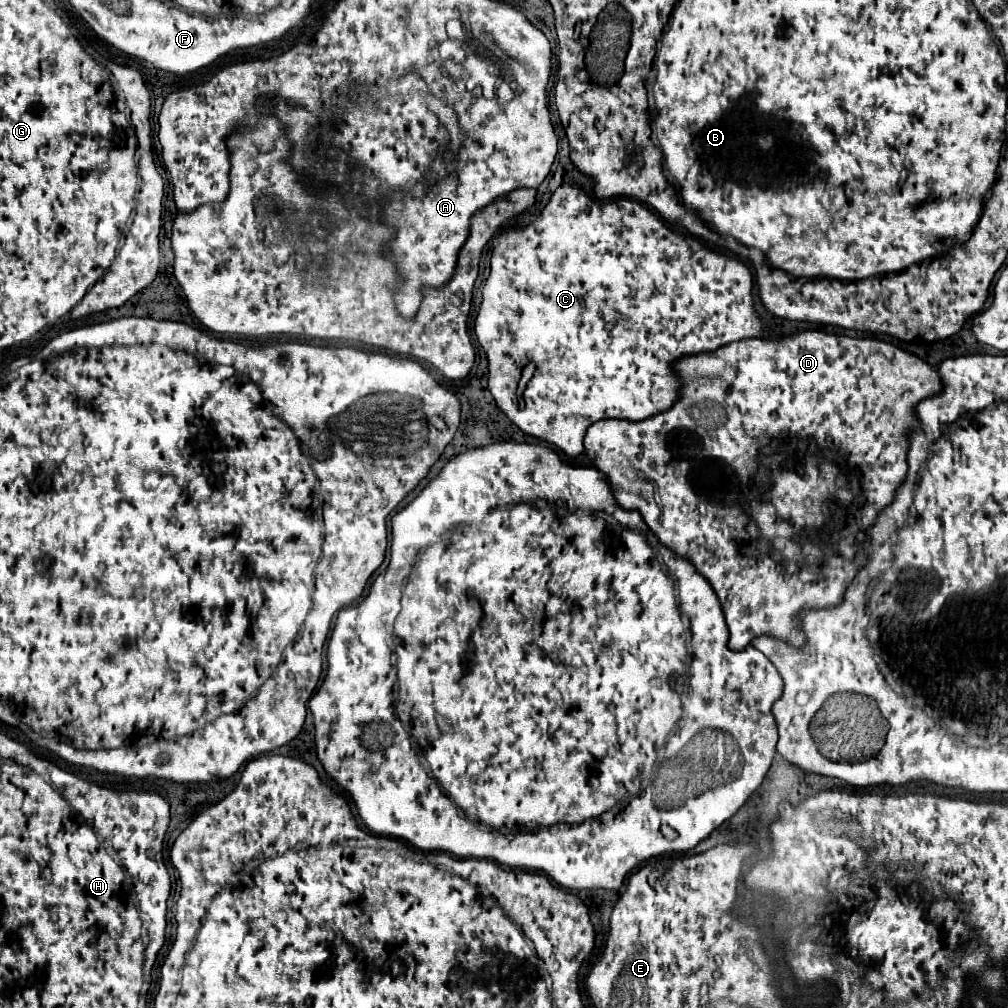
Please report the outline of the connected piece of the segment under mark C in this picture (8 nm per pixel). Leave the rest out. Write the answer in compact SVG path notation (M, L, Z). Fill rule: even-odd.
M563 183L557 187L549 199L549 203L543 207L543 211L525 227L519 229L503 230L494 239L491 253L491 273L489 279L483 285L483 301L481 309L475 321L475 333L479 337L479 343L487 355L489 361L489 391L493 393L497 407L527 435L533 435L537 439L543 439L567 455L575 457L585 451L583 447L583 437L587 427L593 421L601 419L627 419L627 421L643 421L649 419L657 413L663 413L671 409L679 395L681 395L681 379L675 373L673 365L685 357L685 355L699 355L699 353L709 353L717 351L719 347L739 341L739 339L749 339L749 337L773 337L767 329L765 323L759 319L755 311L755 299L753 299L753 273L751 269L739 261L737 257L729 257L707 243L695 239L693 235L667 227L663 219L653 213L649 207L641 205L635 199L629 197L617 197L617 199L595 199L589 197L581 187ZM527 363L535 363L535 375L529 381L529 387L523 393L523 407L519 407L519 399L515 393L515 385L519 383L519 373Z

